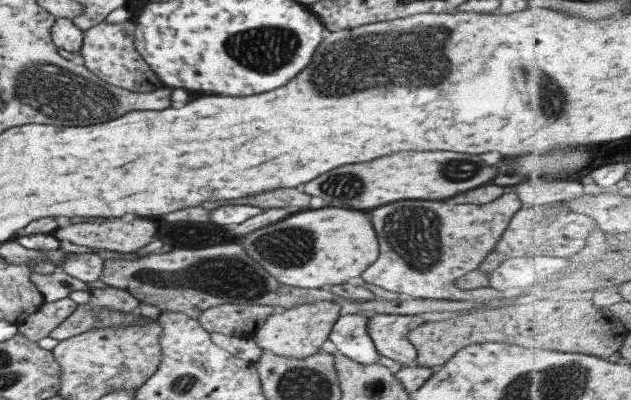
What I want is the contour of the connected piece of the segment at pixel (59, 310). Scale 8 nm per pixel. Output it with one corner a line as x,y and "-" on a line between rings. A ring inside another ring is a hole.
68,297
54,302
43,302
28,315
23,323
17,326
17,332
36,343
40,338
46,338
51,330
68,318
75,306
75,302

